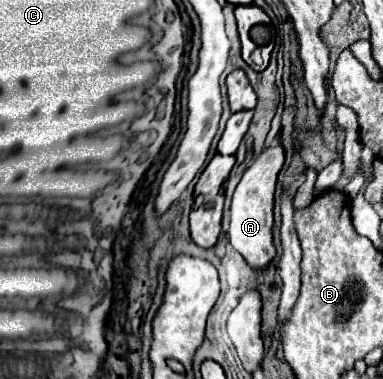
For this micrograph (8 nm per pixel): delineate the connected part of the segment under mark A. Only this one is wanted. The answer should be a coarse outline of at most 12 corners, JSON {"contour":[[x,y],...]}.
{"contour":[[282,145],[238,183],[230,245],[262,271],[276,257],[274,189]]}

